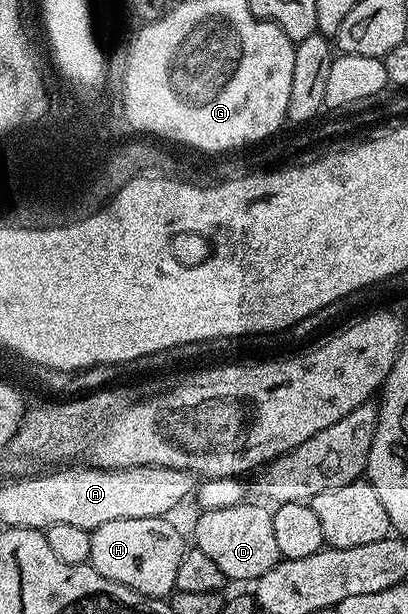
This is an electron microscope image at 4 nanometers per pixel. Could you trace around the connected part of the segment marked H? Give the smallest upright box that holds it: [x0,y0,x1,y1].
[90,517,185,598]

